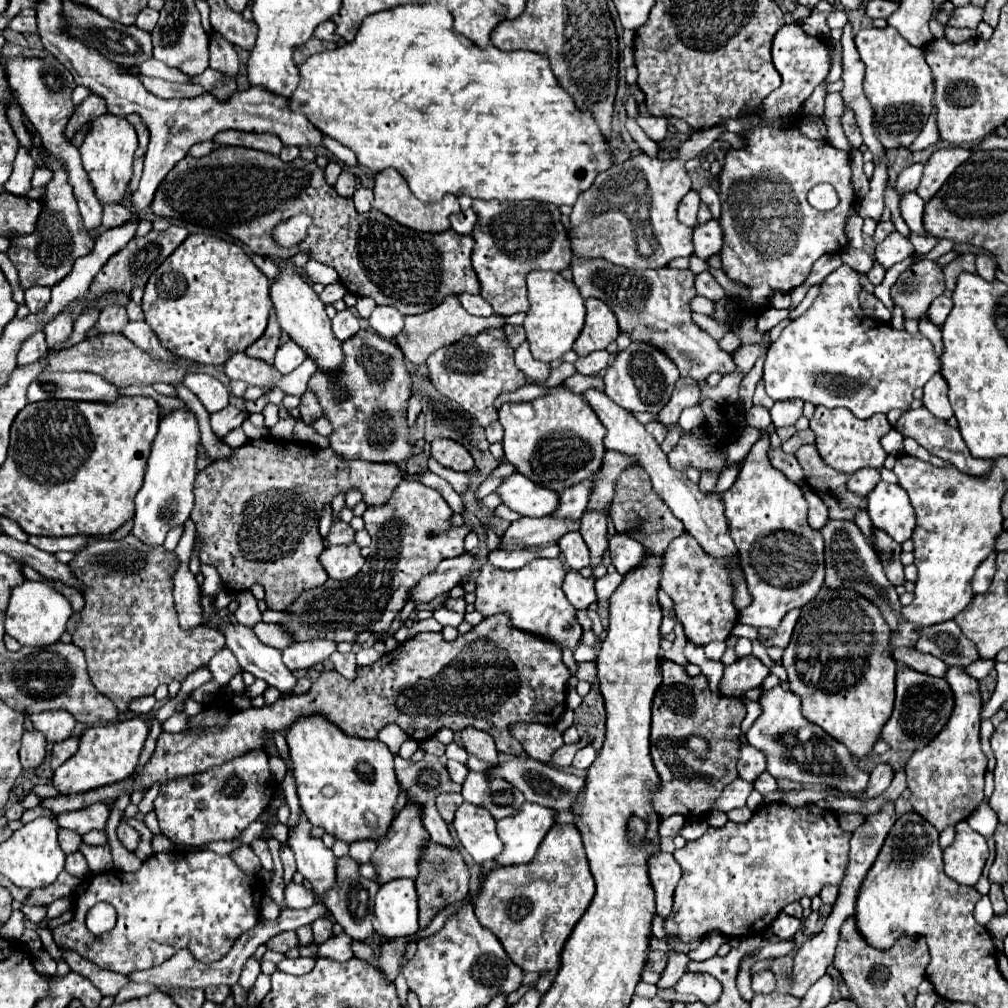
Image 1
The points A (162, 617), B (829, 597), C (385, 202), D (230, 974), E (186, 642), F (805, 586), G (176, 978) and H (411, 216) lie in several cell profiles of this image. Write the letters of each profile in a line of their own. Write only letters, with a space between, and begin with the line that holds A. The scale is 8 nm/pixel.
A E
B
C H
D G
F

